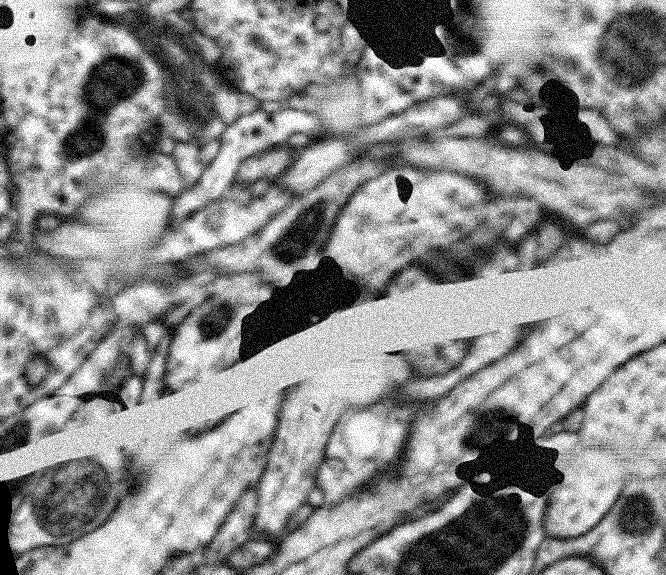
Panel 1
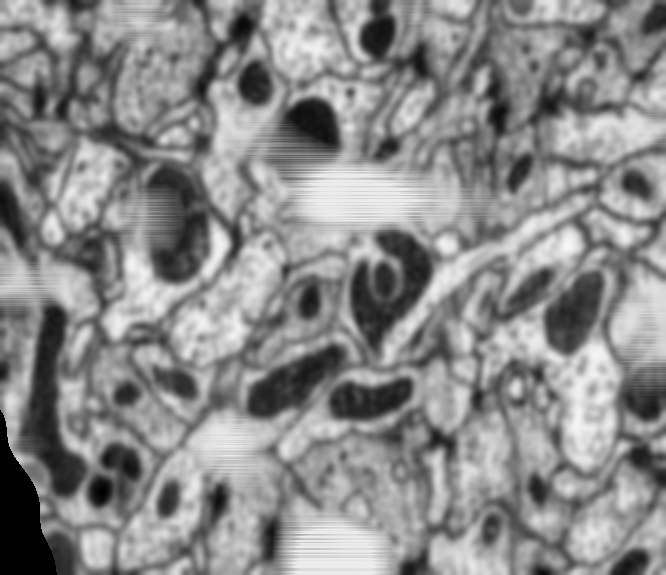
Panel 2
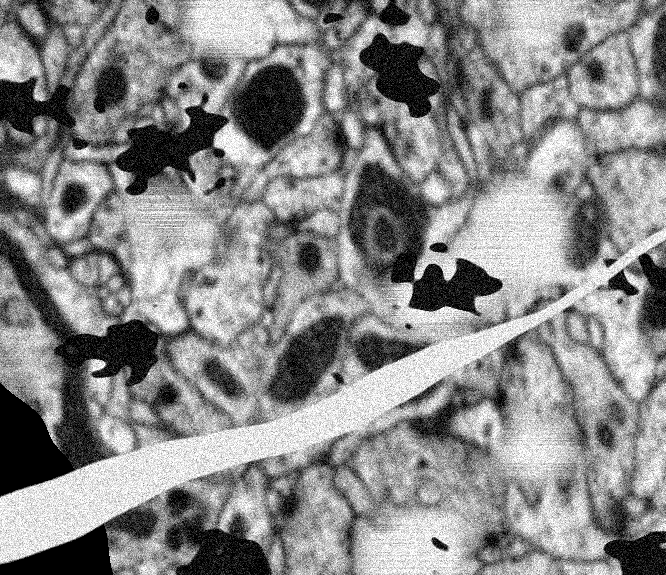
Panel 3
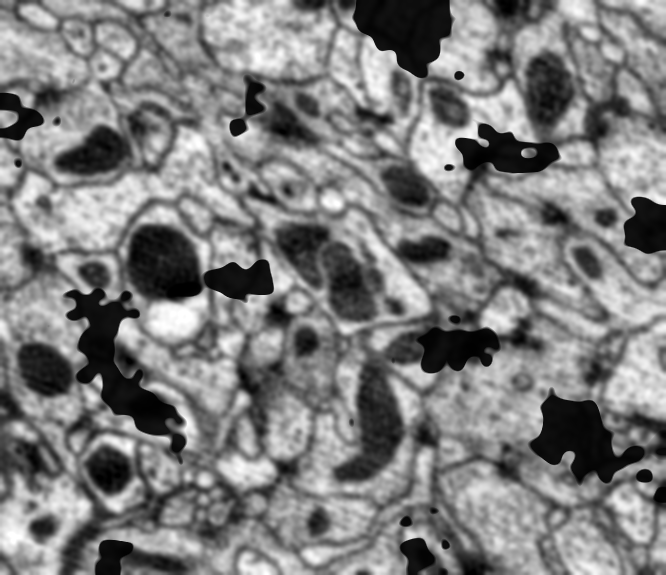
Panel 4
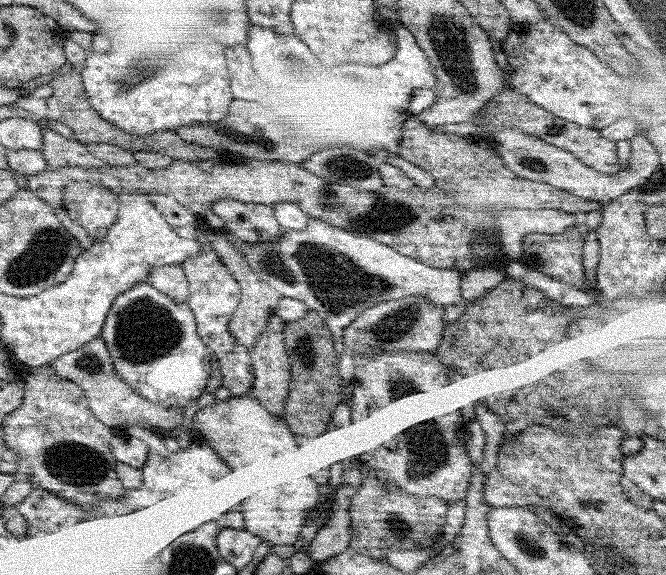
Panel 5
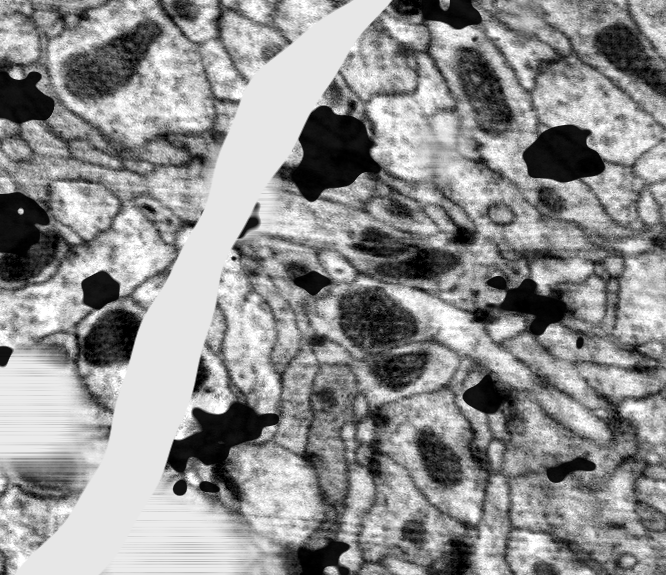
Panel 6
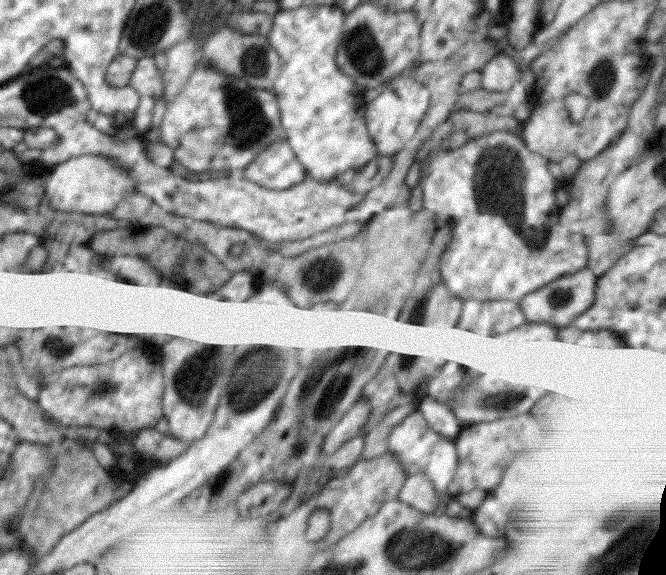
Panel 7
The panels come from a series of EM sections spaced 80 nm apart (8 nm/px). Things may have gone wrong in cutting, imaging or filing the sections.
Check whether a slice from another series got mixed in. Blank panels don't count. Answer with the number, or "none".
1

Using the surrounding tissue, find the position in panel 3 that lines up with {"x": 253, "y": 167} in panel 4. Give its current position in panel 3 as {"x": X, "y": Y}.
{"x": 399, "y": 108}

